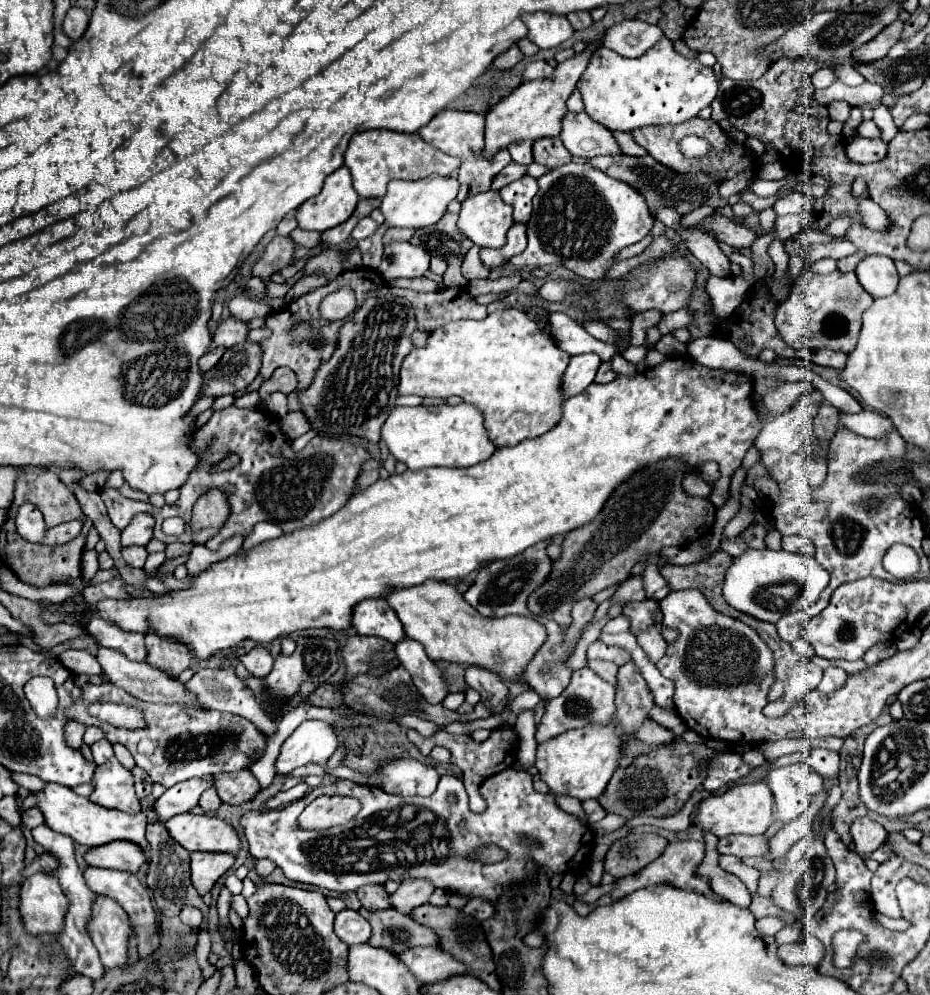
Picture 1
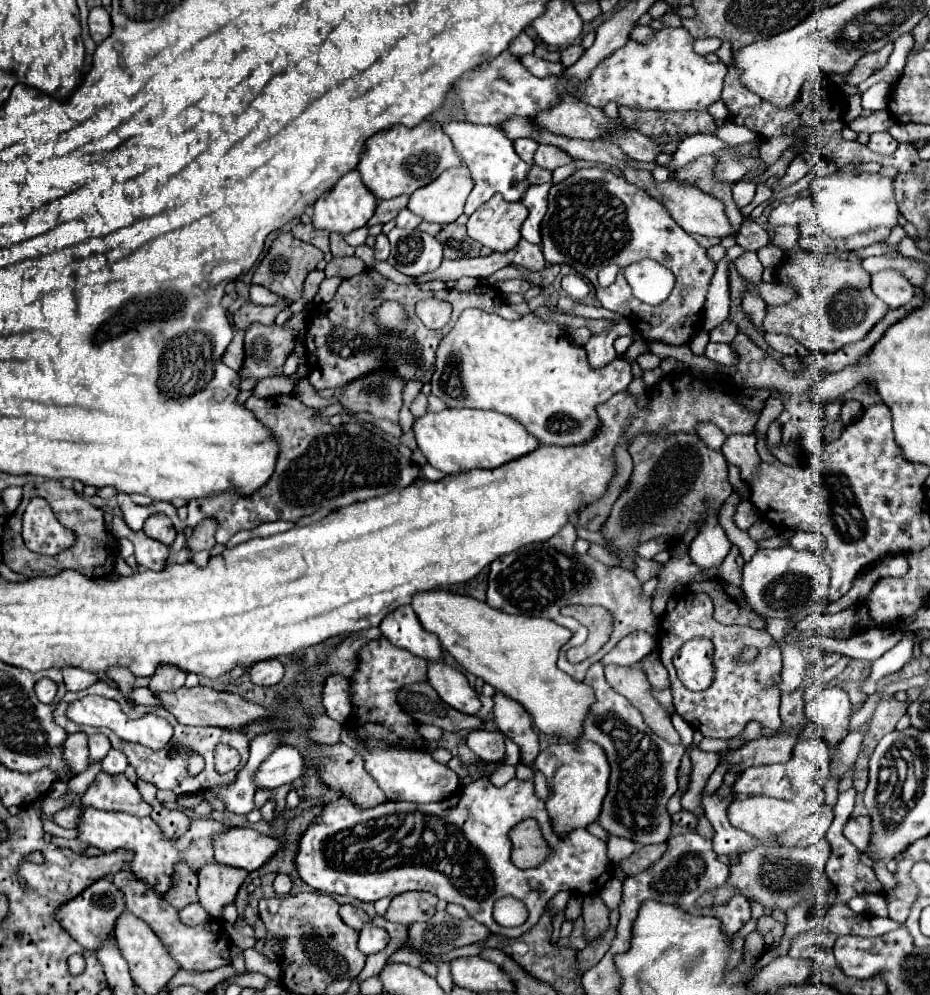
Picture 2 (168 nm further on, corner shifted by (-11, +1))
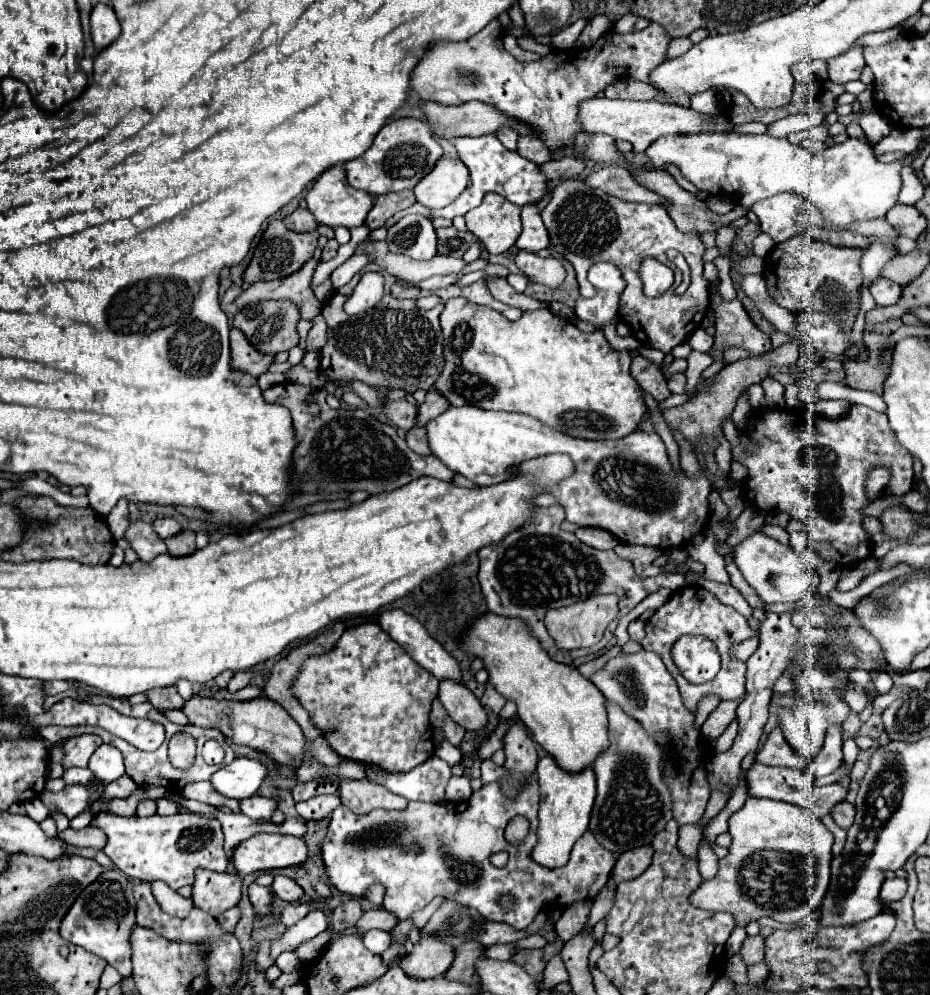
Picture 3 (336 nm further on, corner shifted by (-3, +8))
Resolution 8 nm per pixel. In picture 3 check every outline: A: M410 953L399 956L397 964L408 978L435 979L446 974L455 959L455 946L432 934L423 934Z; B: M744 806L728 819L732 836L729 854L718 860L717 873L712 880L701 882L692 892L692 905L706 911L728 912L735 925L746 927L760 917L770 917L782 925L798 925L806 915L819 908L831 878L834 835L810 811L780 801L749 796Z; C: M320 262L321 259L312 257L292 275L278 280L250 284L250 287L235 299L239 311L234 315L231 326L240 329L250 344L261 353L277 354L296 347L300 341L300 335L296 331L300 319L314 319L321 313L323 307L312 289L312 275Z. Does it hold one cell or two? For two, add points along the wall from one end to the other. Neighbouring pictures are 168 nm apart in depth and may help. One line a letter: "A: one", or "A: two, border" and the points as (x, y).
A: one
B: one
C: two, border (239, 309), (246, 304), (259, 300), (287, 298), (298, 307), (301, 317)

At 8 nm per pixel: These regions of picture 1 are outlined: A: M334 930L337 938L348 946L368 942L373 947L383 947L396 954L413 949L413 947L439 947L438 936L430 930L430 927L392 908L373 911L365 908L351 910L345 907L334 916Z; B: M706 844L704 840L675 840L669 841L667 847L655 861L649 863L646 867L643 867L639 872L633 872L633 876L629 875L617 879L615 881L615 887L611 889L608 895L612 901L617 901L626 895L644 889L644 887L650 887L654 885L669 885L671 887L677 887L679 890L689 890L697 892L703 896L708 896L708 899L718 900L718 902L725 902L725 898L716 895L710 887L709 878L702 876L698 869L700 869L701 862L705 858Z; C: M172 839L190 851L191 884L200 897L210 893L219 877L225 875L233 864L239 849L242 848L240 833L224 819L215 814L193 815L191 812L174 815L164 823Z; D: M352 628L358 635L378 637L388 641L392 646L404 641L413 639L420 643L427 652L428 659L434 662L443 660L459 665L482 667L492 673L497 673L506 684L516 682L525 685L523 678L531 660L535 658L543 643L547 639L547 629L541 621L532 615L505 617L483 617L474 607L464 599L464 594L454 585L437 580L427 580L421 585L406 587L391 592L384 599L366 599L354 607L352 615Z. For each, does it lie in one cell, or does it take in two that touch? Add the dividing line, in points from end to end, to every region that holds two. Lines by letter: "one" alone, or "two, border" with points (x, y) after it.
A: two, border (358, 910), (370, 924), (371, 935), (369, 941)
B: one
C: two, border (190, 853), (193, 851), (229, 852), (235, 857)
D: two, border (386, 599), (386, 602), (396, 614), (404, 633), (408, 637)

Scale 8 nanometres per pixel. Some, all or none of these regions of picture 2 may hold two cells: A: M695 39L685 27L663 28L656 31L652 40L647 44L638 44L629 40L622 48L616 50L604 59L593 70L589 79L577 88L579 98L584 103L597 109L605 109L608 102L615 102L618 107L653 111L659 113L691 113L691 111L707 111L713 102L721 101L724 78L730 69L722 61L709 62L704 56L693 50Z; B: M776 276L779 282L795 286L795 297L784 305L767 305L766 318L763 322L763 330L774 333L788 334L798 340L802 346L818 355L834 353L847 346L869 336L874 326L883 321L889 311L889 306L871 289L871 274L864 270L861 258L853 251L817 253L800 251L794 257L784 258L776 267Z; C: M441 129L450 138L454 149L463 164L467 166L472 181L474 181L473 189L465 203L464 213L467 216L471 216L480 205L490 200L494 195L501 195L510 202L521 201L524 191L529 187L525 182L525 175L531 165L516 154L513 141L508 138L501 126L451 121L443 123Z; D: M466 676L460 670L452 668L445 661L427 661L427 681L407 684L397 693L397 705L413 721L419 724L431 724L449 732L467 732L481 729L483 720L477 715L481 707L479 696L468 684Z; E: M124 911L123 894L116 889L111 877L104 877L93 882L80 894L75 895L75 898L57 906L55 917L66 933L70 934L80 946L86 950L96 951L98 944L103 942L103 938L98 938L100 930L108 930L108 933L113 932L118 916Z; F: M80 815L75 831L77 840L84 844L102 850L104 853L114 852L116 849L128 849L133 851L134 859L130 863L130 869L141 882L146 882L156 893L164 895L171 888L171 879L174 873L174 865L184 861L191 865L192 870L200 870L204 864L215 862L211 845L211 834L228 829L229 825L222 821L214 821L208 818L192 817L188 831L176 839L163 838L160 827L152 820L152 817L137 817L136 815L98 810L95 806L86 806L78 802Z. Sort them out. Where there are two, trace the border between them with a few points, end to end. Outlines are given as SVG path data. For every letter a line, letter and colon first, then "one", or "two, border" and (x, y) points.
A: one
B: one
C: one
D: two, border (427, 680), (435, 692), (449, 705), (463, 713), (476, 715)
E: one
F: one

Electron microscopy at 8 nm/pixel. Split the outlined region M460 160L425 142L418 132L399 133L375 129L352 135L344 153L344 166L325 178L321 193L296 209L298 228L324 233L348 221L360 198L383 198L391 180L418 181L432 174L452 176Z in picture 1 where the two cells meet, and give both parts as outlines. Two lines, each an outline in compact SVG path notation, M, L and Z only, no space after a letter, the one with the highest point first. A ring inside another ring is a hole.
M375 129L352 135L344 153L344 166L351 172L353 188L359 198L383 198L391 180L418 181L432 174L452 176L460 160L425 142L418 132L399 133L390 129Z
M346 166L328 175L321 193L296 209L298 228L323 234L348 221L360 200L353 183L351 172Z

